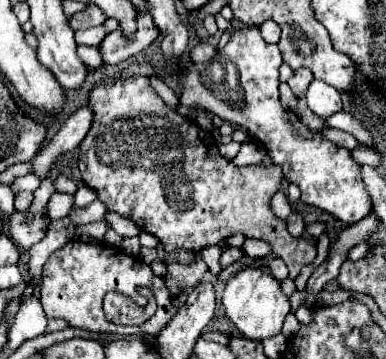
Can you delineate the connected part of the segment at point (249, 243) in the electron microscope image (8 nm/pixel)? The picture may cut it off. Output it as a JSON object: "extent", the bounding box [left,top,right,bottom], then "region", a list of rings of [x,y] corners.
{"extent":[242,238,270,258],"region":[[[248,238],[242,248],[244,248],[246,256],[252,256],[252,258],[262,258],[262,256],[270,254],[270,244],[266,244],[266,242],[262,242],[262,240],[252,240],[252,238]]]}

